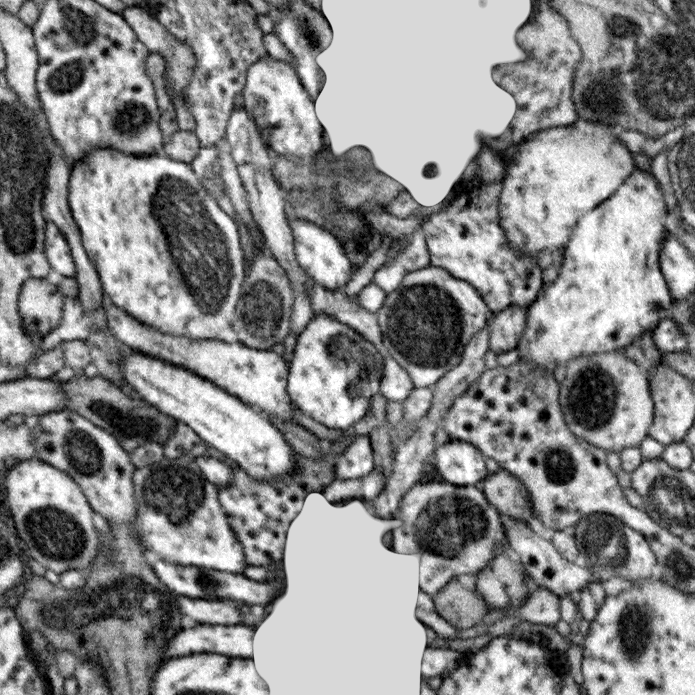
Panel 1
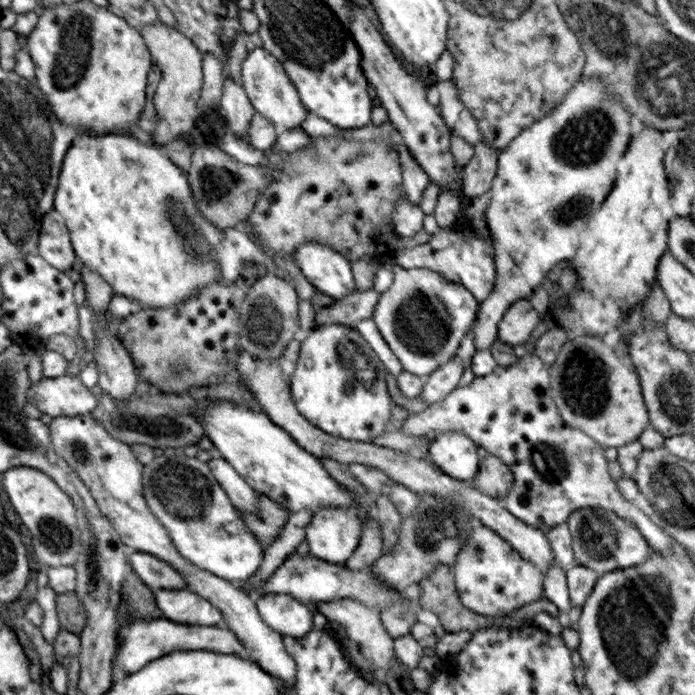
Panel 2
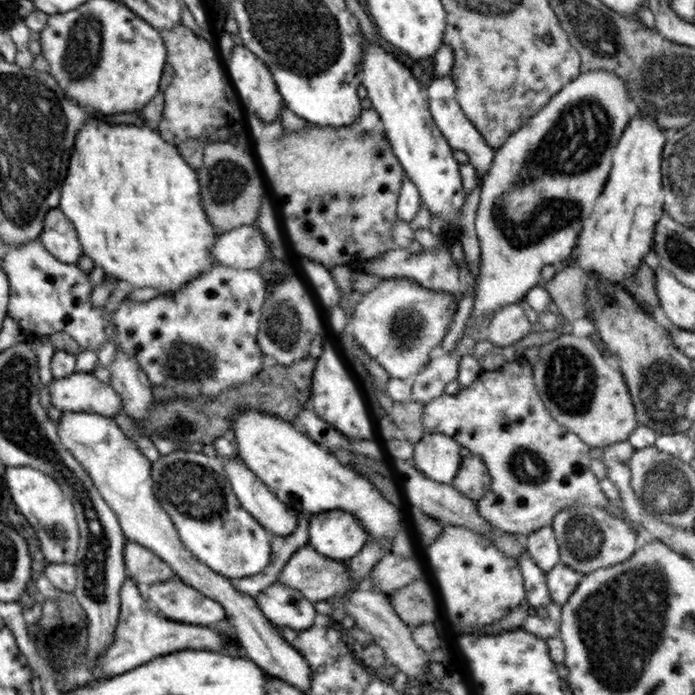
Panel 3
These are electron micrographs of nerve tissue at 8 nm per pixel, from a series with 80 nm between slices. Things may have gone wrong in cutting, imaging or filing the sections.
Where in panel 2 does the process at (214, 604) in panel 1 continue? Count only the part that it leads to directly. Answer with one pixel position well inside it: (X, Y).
(181, 606)

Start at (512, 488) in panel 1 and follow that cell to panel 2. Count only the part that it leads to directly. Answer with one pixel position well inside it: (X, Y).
(494, 477)

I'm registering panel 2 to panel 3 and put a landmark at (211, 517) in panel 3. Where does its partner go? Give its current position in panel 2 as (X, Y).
(204, 520)

